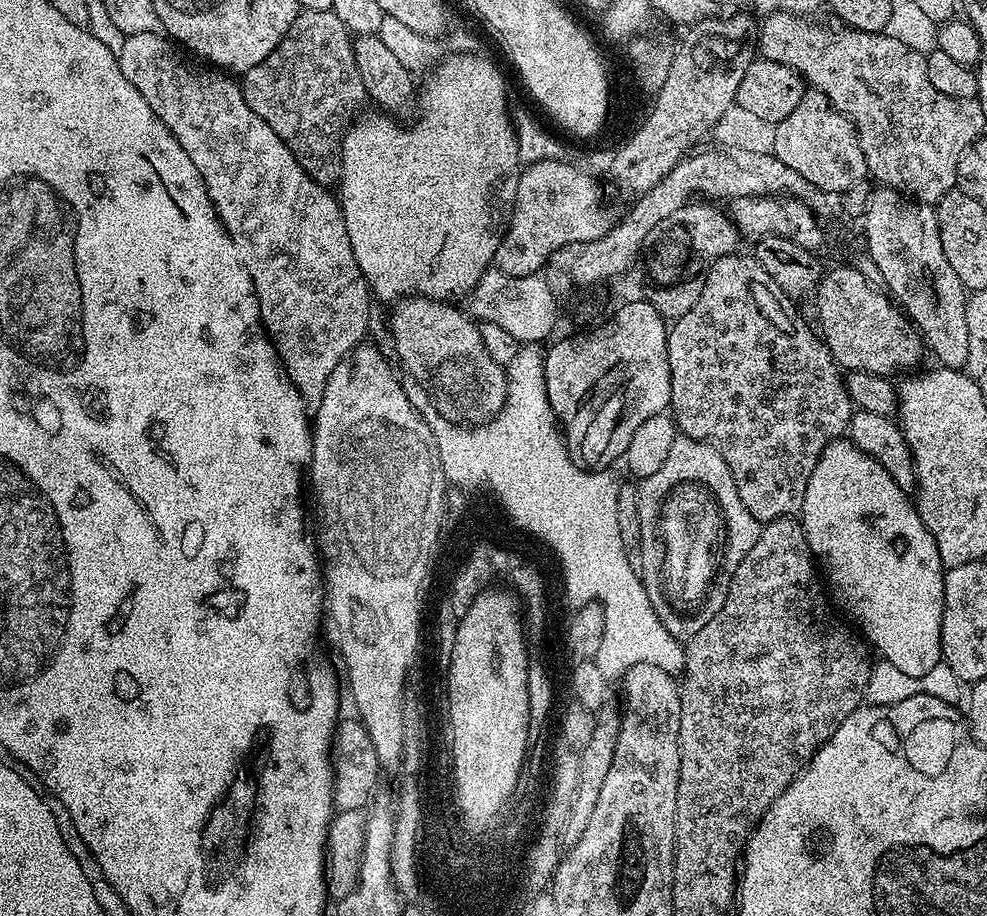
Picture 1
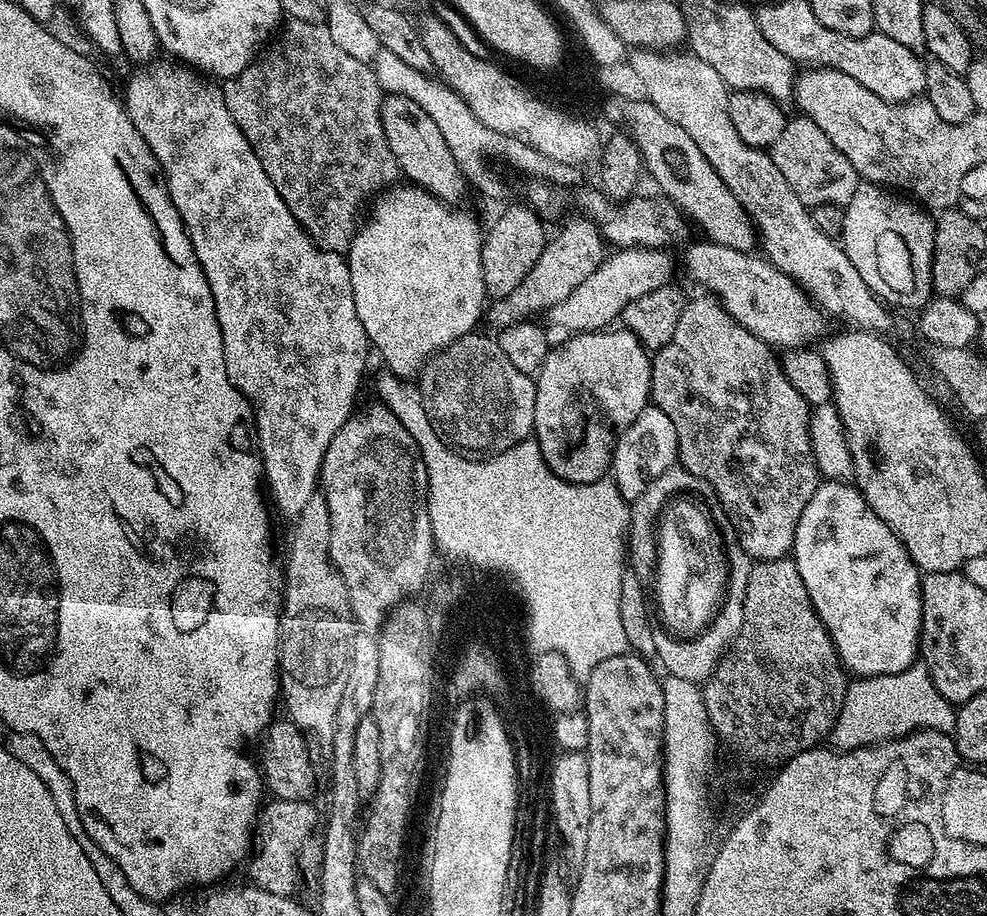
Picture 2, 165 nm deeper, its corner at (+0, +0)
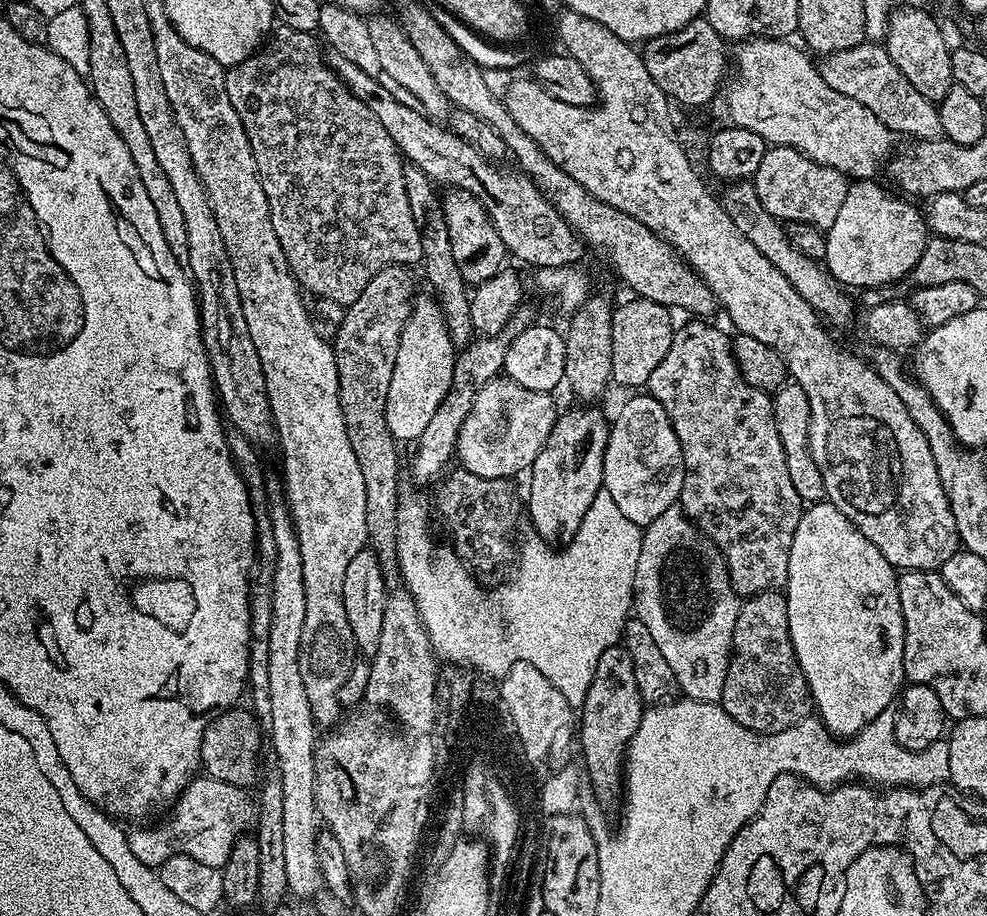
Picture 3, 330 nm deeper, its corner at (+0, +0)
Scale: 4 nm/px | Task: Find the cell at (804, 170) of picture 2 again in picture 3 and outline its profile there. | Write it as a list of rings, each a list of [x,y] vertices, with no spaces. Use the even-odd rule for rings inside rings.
[[[781,144],[769,147],[754,177],[757,196],[770,215],[781,222],[809,224],[821,230],[834,225],[838,210],[846,201],[849,183],[849,177],[838,170],[814,162],[806,154]]]

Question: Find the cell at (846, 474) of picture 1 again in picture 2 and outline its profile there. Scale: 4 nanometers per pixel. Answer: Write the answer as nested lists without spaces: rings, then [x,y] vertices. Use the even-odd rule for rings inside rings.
[[[829,480],[818,485],[810,502],[806,502],[806,510],[802,510],[802,518],[798,518],[791,555],[806,586],[806,594],[810,594],[810,602],[836,647],[840,663],[853,677],[894,674],[917,663],[922,622],[922,573],[894,530],[890,530],[865,502],[855,483]]]

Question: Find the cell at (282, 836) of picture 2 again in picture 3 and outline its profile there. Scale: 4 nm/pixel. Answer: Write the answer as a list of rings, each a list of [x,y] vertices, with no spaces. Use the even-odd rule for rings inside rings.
[[[196,778],[189,783],[171,805],[172,813],[161,824],[152,824],[149,828],[136,826],[128,832],[128,845],[130,850],[134,850],[134,858],[138,858],[138,862],[159,869],[166,858],[186,854],[194,858],[194,862],[223,869],[234,842],[257,823],[257,801],[252,796],[248,797],[245,789],[230,782],[203,779]]]

